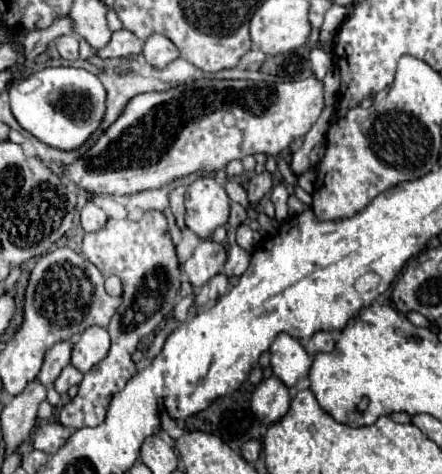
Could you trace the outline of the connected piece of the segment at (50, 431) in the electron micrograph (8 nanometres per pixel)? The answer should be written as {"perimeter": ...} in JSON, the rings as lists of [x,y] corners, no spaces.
{"perimeter":[[[47,423],[47,425],[39,427],[35,441],[33,441],[33,447],[53,455],[59,451],[59,447],[63,447],[67,443],[69,437],[71,437],[71,431],[67,427],[59,425],[59,423]]]}

